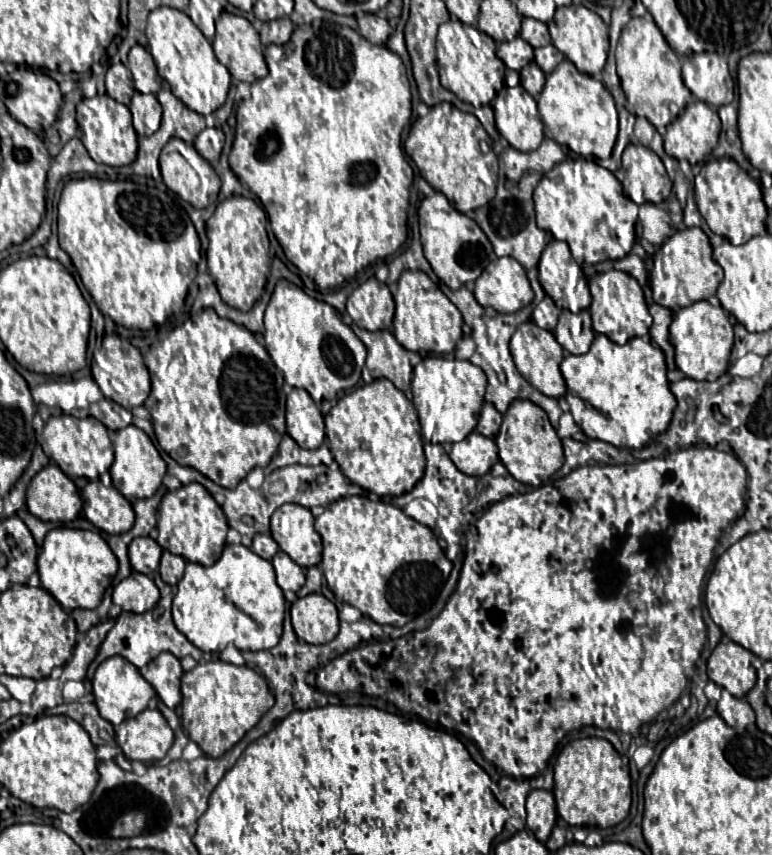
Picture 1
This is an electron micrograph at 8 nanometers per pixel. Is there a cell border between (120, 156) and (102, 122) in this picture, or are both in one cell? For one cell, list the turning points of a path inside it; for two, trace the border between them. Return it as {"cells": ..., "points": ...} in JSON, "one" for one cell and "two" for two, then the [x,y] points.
{"cells":"one","points":[[114,148]]}

